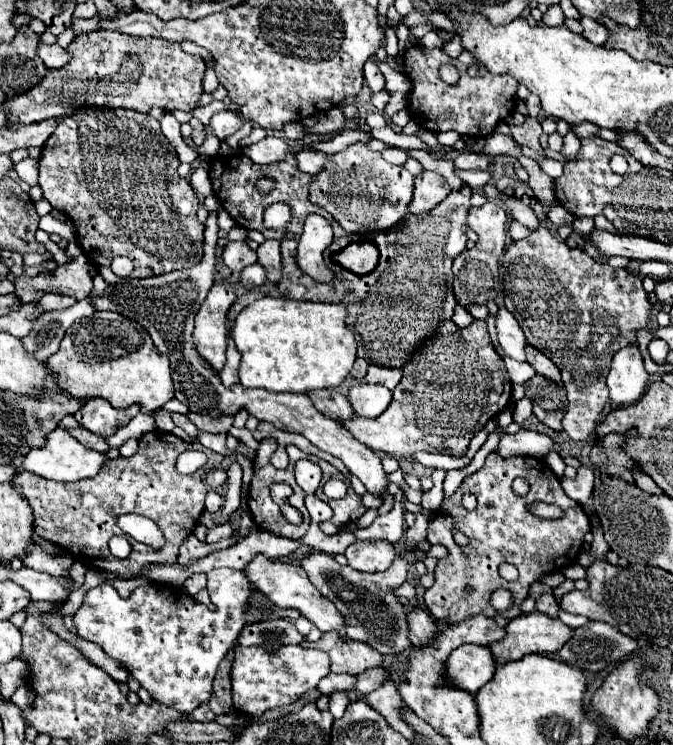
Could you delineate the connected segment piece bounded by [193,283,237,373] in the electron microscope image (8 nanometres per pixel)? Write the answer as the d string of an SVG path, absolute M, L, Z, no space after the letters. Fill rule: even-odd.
M227 283L213 285L207 299L203 301L199 313L195 315L193 341L199 355L213 367L221 371L225 365L227 349L227 311L235 301L233 287Z

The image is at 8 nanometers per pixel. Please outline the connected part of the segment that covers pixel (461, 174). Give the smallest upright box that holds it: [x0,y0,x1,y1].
[455,169,491,189]

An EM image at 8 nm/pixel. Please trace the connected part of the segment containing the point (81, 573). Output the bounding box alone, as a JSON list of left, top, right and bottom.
[69,561,87,591]

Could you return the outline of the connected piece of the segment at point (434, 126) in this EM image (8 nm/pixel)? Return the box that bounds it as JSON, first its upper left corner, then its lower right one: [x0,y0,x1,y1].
[403,45,517,137]

